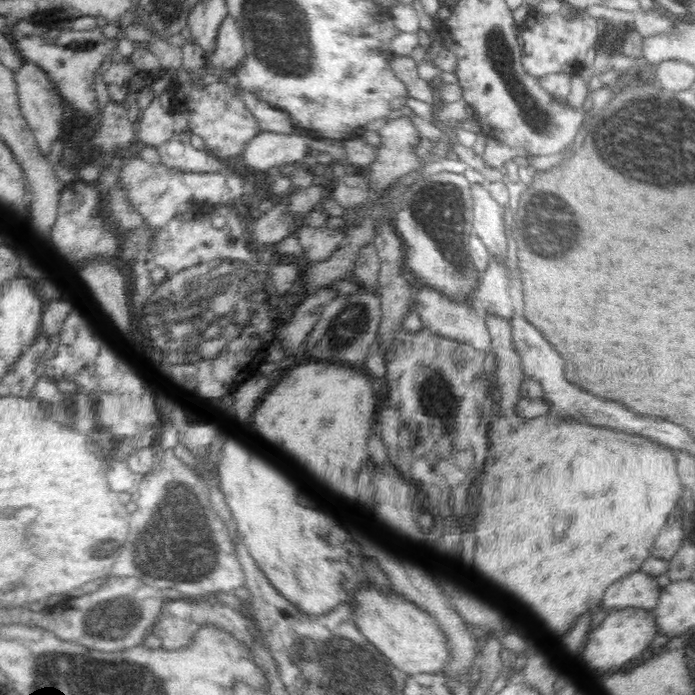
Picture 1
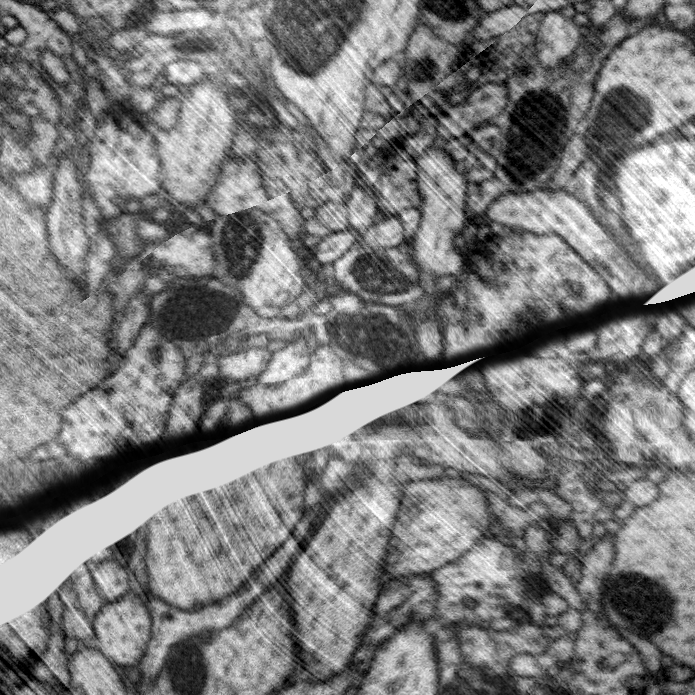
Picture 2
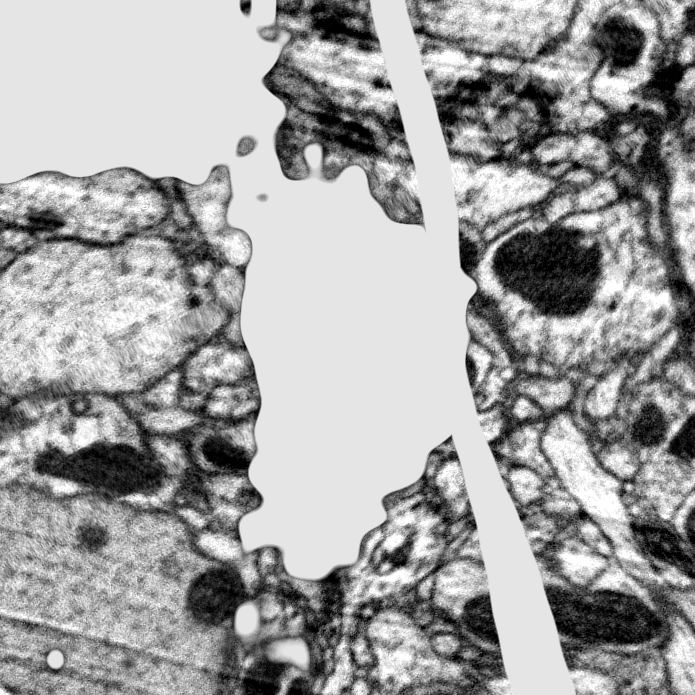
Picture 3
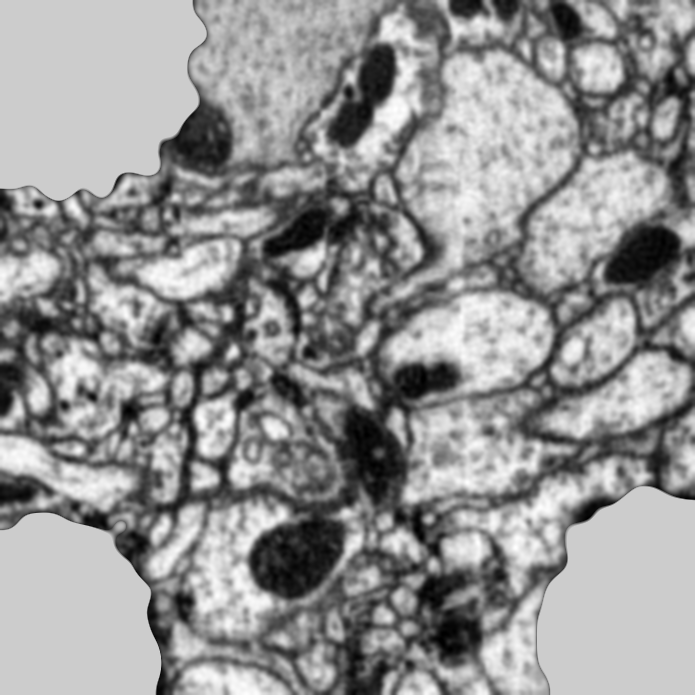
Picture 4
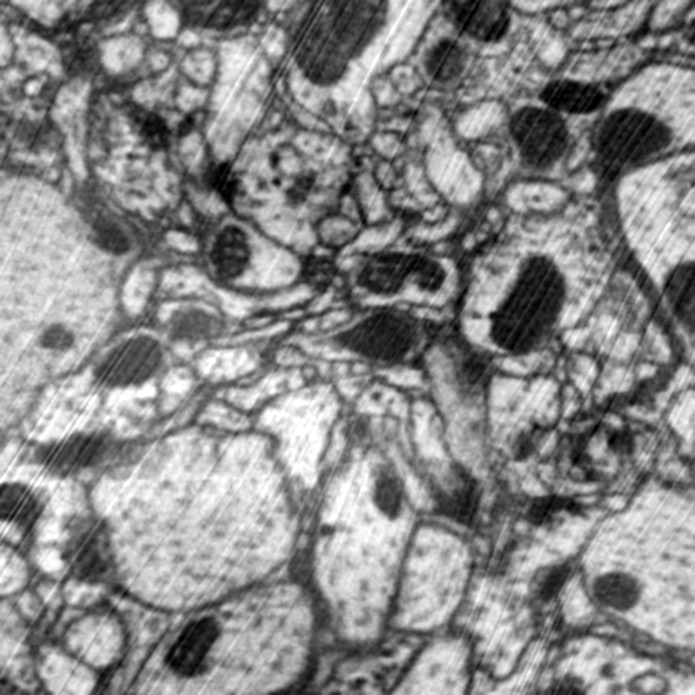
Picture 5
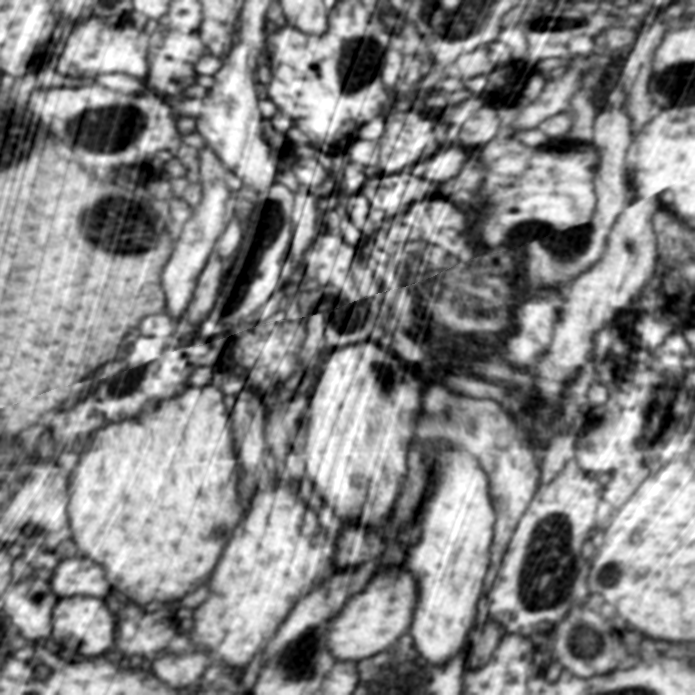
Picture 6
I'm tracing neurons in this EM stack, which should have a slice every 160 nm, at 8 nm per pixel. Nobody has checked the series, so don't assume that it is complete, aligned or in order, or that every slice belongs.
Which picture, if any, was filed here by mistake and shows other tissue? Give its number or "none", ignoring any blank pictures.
none

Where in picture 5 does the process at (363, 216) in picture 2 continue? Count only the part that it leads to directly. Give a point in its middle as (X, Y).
(372, 198)

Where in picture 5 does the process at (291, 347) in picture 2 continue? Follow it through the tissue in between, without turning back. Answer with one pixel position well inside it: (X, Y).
(279, 380)

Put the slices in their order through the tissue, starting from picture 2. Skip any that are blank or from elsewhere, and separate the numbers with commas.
2, 5, 3, 4, 6, 1

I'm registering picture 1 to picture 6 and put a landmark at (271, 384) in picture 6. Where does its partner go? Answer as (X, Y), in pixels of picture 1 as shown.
(421, 441)

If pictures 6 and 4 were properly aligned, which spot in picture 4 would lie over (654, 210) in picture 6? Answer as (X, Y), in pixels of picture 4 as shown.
(265, 653)

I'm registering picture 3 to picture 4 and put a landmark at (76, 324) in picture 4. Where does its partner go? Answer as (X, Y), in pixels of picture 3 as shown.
(431, 593)

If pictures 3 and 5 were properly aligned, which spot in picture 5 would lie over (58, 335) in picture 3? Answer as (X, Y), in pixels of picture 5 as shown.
(154, 502)

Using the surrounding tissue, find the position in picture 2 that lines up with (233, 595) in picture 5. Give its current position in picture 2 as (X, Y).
(226, 589)

